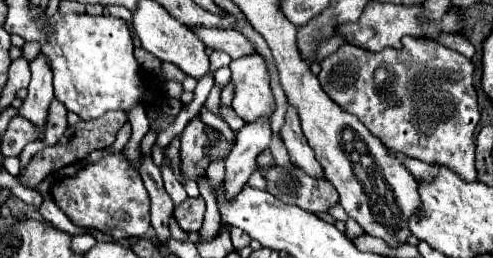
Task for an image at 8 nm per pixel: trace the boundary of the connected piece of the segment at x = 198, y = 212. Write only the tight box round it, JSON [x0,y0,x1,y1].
[174,196,206,232]

